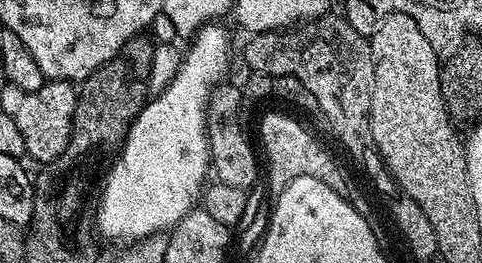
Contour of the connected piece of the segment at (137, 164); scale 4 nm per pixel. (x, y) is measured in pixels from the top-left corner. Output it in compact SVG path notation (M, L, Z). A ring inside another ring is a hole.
M214 21L212 23L206 23L204 27L197 30L196 35L193 36L191 42L186 46L190 47L187 49L184 48L181 64L173 80L162 91L156 92L155 97L150 98L146 102L145 108L137 114L137 118L133 120L133 123L129 127L124 147L121 148L119 154L112 160L111 166L108 168L108 171L110 171L109 176L105 179L105 188L101 191L101 204L98 207L96 204L95 207L95 227L102 236L105 234L109 239L131 239L129 241L147 239L149 236L165 233L176 227L182 217L188 215L190 211L198 206L199 200L203 195L203 188L207 183L205 174L208 176L211 171L209 134L205 132L205 110L209 108L209 96L212 95L214 86L220 84L224 80L221 78L229 71L229 43L225 40L224 33L221 32L221 25L220 22Z

